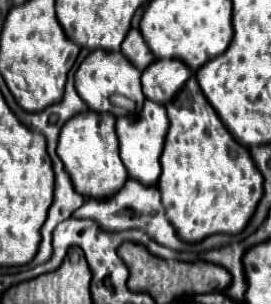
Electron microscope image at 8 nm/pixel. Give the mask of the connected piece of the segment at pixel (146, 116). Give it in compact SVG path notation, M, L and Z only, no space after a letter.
M146 101L138 113L118 117L116 133L120 139L120 157L132 179L138 179L144 185L156 185L160 179L160 153L164 147L164 137L168 131L168 115L164 105Z

